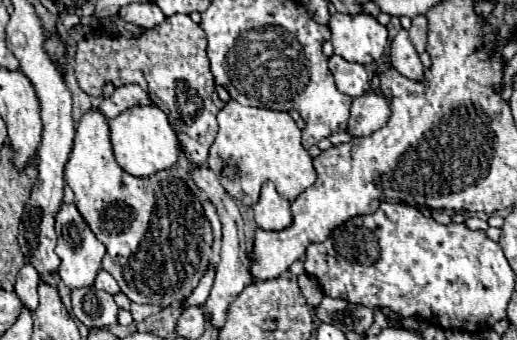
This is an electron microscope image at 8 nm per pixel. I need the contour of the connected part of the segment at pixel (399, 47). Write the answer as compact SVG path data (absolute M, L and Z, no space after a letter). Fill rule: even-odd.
M400 29L398 35L392 41L392 67L402 73L404 77L412 79L412 81L422 81L424 79L424 65L410 41L410 35L406 29Z

